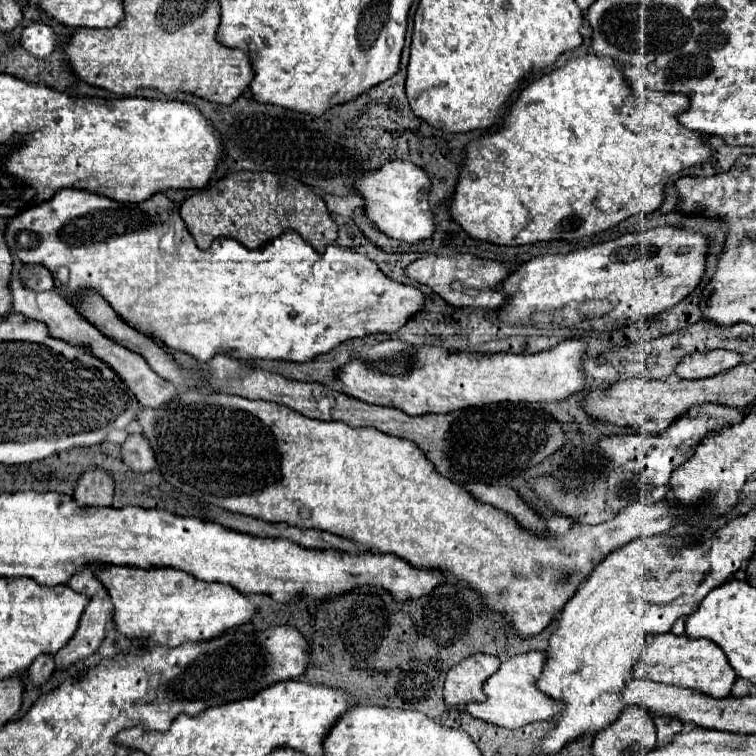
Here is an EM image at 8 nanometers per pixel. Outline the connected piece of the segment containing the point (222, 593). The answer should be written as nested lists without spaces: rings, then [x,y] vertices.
[[[100,567],[96,577],[108,587],[114,603],[114,623],[118,633],[128,639],[140,639],[144,645],[162,643],[178,647],[186,641],[204,641],[222,635],[228,629],[240,627],[254,619],[258,609],[244,593],[228,583],[198,581],[186,571],[174,567]]]

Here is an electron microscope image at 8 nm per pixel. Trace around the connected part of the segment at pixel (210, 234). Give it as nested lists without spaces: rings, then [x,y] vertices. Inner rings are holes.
[[[268,171],[232,173],[186,197],[180,205],[180,215],[200,249],[208,249],[216,237],[232,237],[248,249],[256,249],[278,237],[282,231],[292,229],[322,253],[326,245],[336,241],[338,231],[324,199],[312,187],[300,183],[298,179]]]

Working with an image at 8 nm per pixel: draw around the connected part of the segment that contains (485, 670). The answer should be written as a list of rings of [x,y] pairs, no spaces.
[[[474,653],[454,665],[444,681],[444,701],[460,705],[468,701],[484,701],[482,685],[498,669],[500,661],[494,655]]]

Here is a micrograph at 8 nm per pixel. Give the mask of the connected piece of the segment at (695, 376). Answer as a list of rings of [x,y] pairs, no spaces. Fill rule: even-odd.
[[[726,349],[692,353],[680,361],[680,365],[676,367],[676,375],[680,375],[682,379],[698,381],[698,379],[726,373],[740,363],[742,363],[742,355]]]

